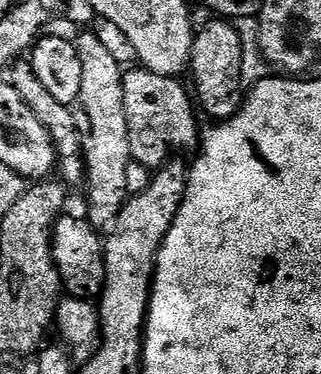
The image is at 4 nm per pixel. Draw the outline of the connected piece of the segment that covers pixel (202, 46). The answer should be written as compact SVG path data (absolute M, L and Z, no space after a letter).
M211 19L204 26L195 30L192 39L192 60L190 62L190 74L196 84L194 97L204 108L208 117L216 117L217 122L227 121L235 115L242 104L242 92L240 88L246 85L242 75L242 39L237 26L228 19Z

